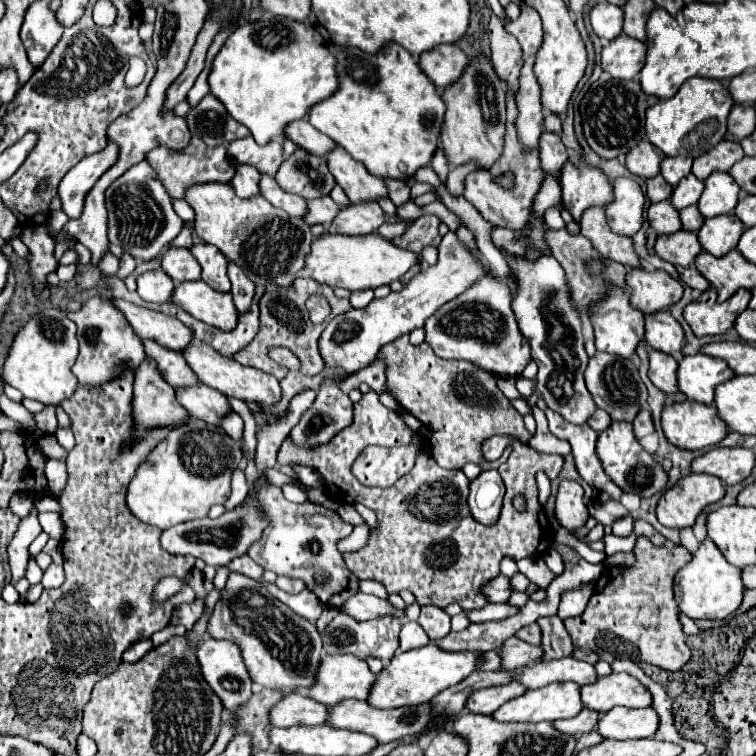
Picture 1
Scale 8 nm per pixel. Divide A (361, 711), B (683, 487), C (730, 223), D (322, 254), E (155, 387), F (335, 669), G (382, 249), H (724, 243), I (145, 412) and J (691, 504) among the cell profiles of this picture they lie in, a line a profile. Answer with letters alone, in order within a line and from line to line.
A
B J
C H
D G
E I
F

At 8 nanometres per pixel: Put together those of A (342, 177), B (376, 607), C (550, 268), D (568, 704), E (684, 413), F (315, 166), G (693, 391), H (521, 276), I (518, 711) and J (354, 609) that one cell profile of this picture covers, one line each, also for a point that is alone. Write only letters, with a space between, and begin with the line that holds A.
A
B J
C H
D I
E
F
G

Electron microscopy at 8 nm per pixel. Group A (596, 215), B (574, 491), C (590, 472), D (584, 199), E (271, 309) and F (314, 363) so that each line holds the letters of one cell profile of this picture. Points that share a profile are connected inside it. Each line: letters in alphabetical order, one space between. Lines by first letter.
A
B
C
D
E F

